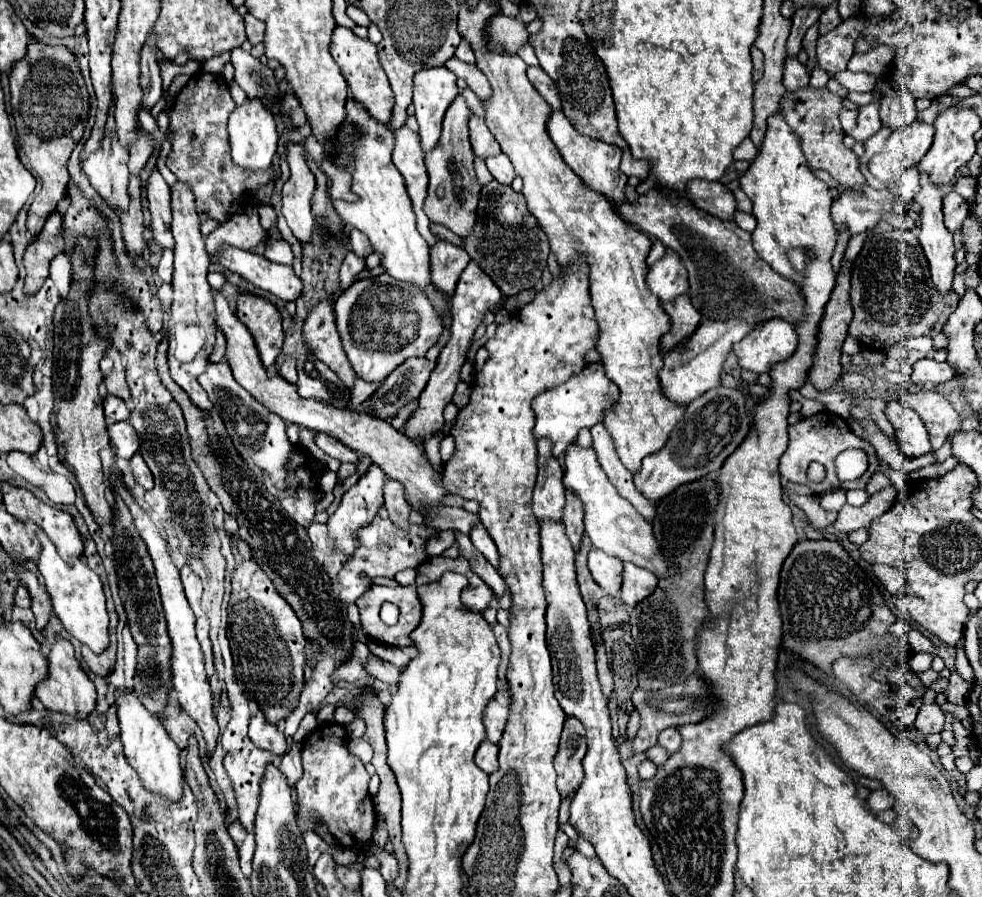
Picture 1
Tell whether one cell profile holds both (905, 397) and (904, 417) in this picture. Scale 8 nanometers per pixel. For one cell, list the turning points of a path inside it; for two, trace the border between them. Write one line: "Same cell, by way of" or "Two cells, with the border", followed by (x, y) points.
Two cells, with the border (905, 406), (914, 410), (923, 421), (924, 427), (928, 432), (932, 450)

